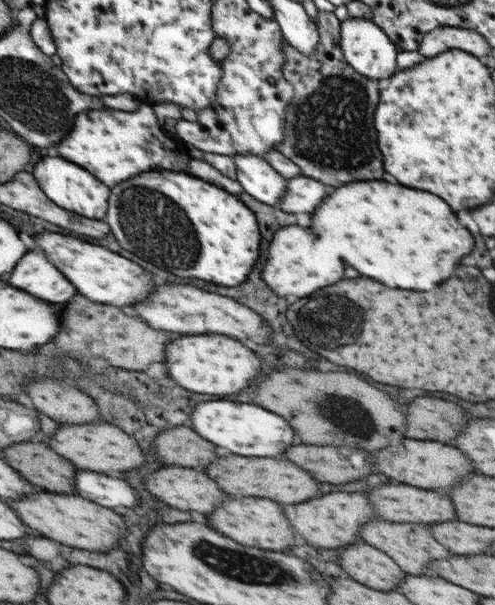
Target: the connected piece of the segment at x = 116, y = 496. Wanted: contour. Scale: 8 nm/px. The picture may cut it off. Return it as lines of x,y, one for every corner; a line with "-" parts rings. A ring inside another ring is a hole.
82,470
76,474
76,494
106,508
134,506
138,502
138,494
128,482
90,470

